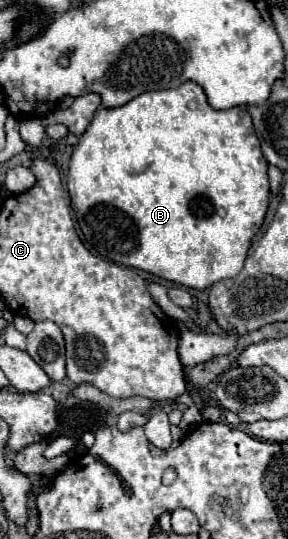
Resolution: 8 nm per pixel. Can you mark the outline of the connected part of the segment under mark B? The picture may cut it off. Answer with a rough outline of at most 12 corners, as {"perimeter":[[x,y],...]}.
{"perimeter":[[185,82],[99,108],[85,242],[205,290],[269,208],[247,106]]}

